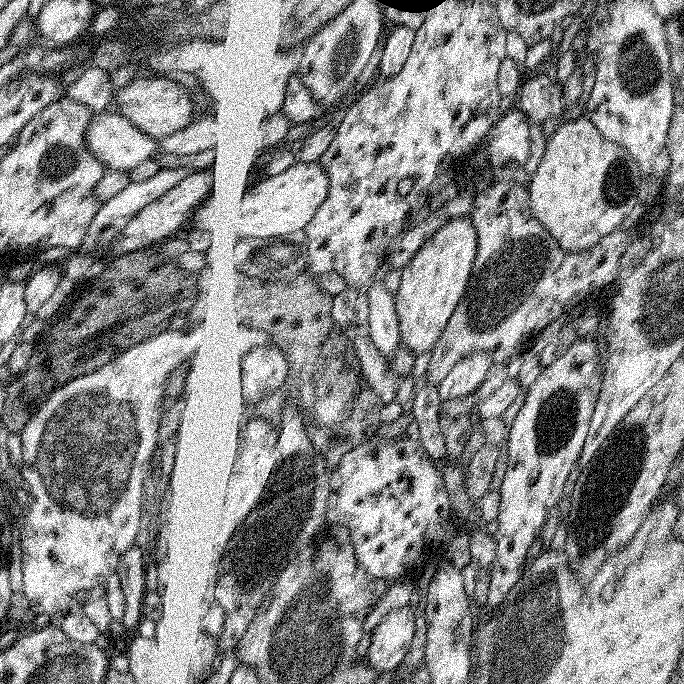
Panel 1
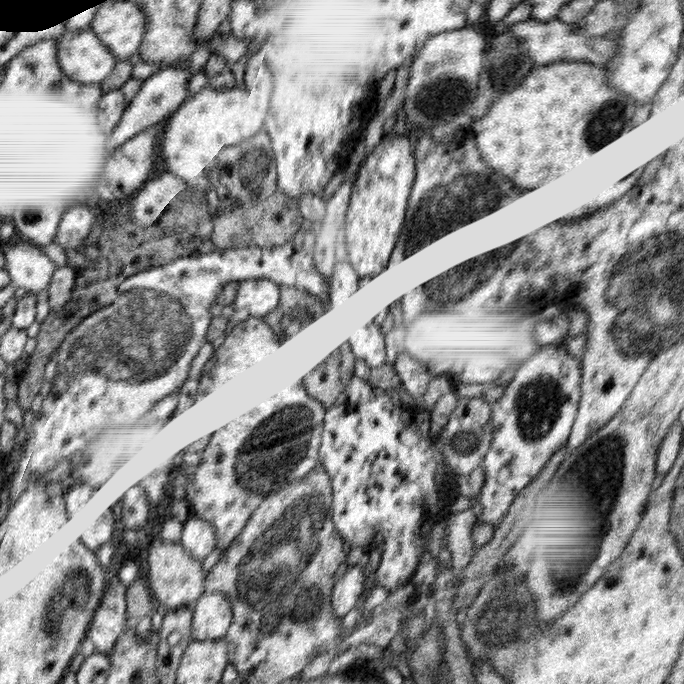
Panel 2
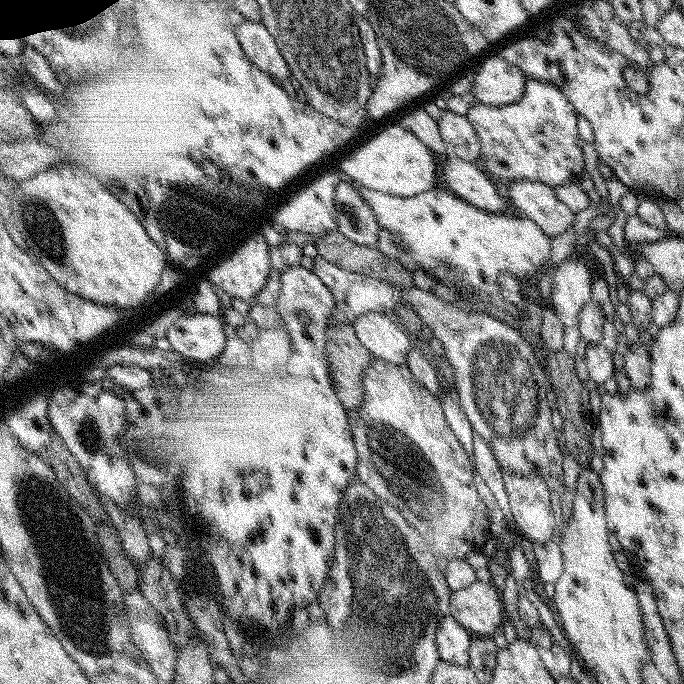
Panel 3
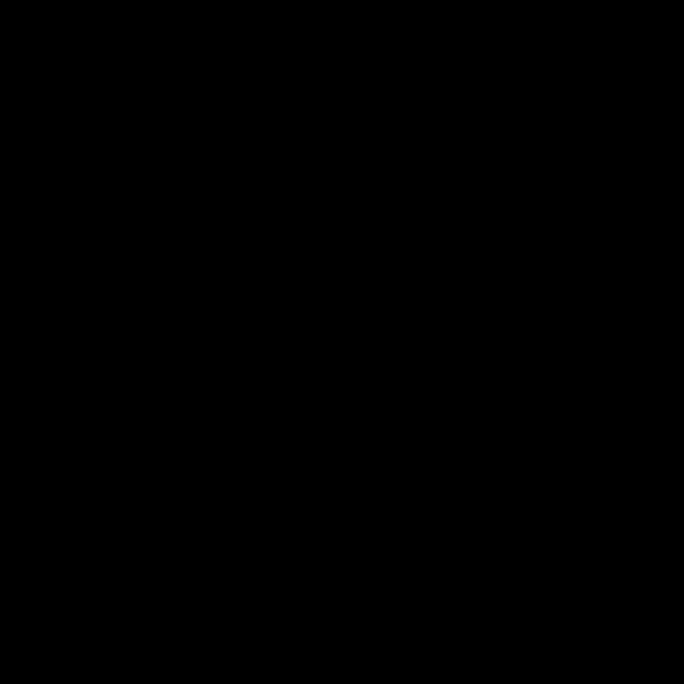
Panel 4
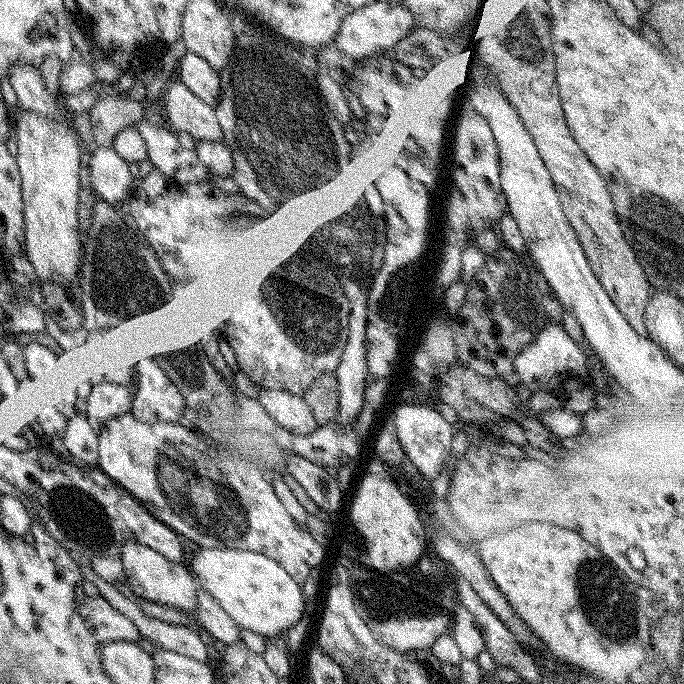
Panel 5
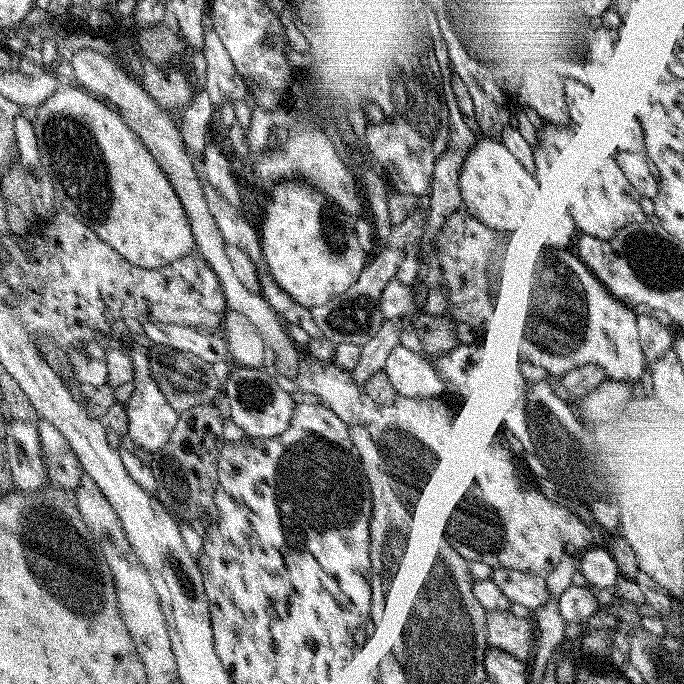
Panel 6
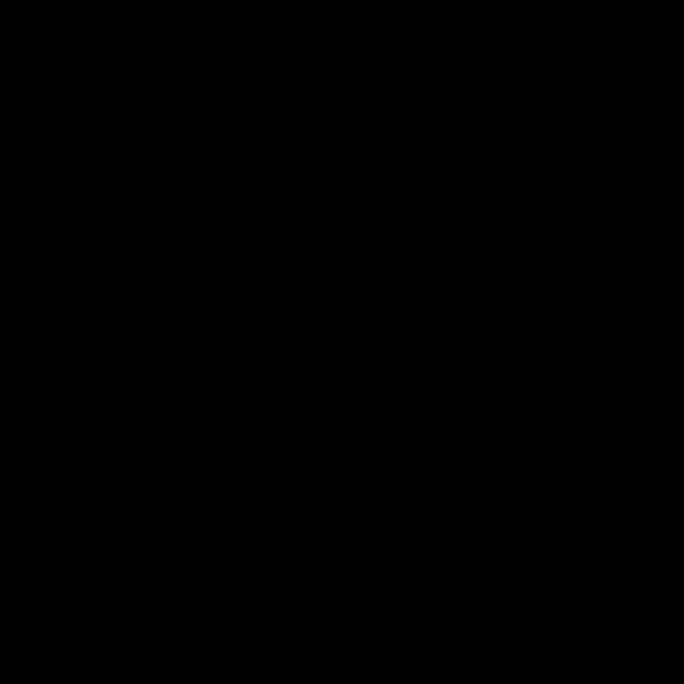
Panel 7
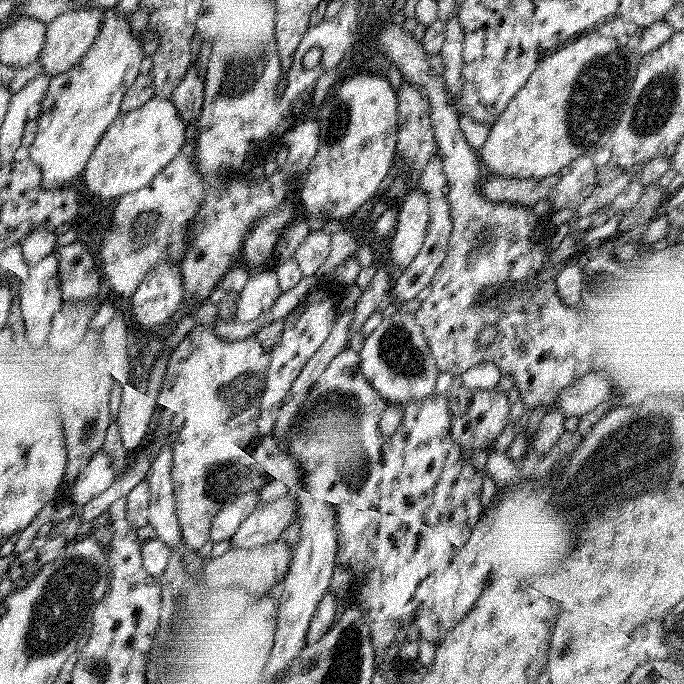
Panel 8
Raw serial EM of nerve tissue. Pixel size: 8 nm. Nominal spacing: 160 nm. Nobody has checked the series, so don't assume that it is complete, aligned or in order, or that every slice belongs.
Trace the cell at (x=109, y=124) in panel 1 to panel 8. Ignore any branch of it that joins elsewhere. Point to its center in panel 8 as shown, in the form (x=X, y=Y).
(x=20, y=44)

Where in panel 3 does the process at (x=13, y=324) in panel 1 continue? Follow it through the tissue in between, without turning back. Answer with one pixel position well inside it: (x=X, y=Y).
(x=536, y=200)

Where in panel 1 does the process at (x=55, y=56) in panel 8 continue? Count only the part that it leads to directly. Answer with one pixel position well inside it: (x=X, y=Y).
(x=157, y=106)

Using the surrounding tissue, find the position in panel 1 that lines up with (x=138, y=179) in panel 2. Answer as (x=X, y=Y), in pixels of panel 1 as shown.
(x=129, y=245)

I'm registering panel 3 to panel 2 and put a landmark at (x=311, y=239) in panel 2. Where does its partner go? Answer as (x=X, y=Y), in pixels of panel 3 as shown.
(x=306, y=272)

